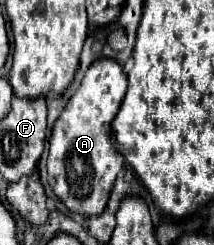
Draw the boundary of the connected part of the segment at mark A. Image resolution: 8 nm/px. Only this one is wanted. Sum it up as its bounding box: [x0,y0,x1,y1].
[48,58,128,216]

